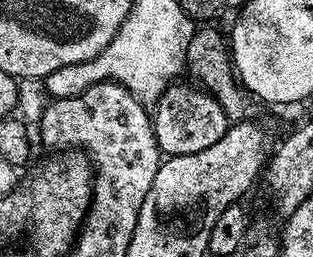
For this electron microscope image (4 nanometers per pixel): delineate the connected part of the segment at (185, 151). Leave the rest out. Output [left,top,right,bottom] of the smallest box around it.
[151,83,230,157]

